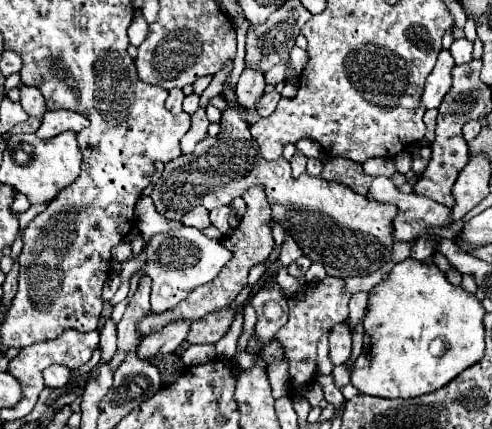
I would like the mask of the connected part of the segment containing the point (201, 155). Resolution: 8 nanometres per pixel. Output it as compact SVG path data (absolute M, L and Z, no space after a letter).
M229 78L223 82L221 96L229 104L221 112L221 132L215 138L201 140L191 154L167 162L163 176L155 182L151 198L159 214L169 220L179 220L189 208L205 206L207 210L213 210L227 206L251 186L263 186L271 206L271 218L285 228L307 258L323 264L329 276L363 276L389 262L393 246L391 222L397 214L393 204L369 200L343 184L327 182L325 178L309 176L307 172L293 178L291 166L285 164L285 160L267 162L251 142L249 124L239 114L241 104L237 102Z

